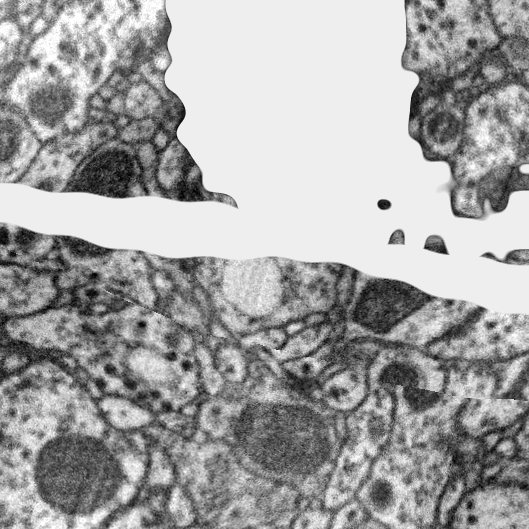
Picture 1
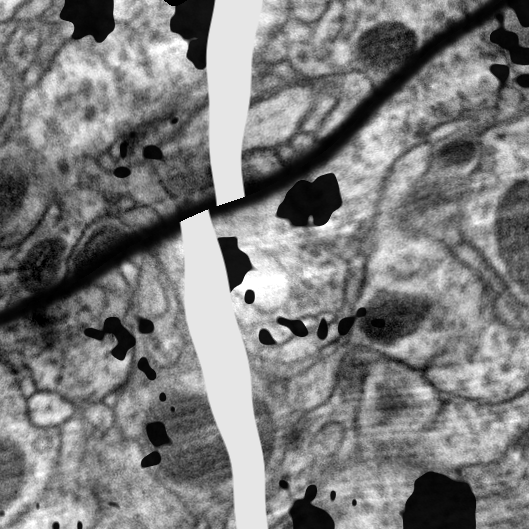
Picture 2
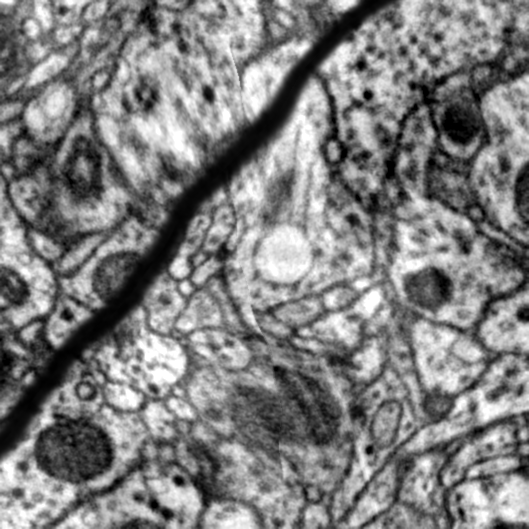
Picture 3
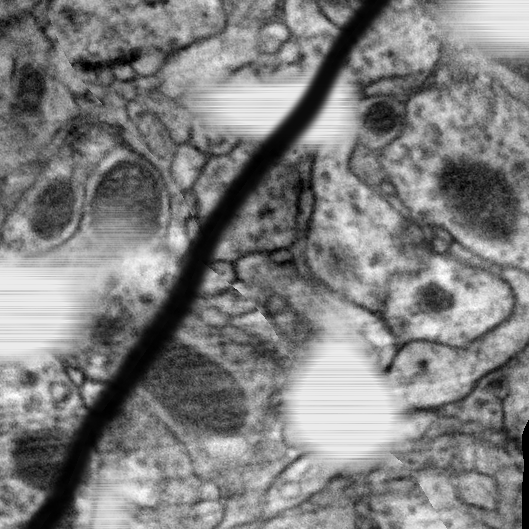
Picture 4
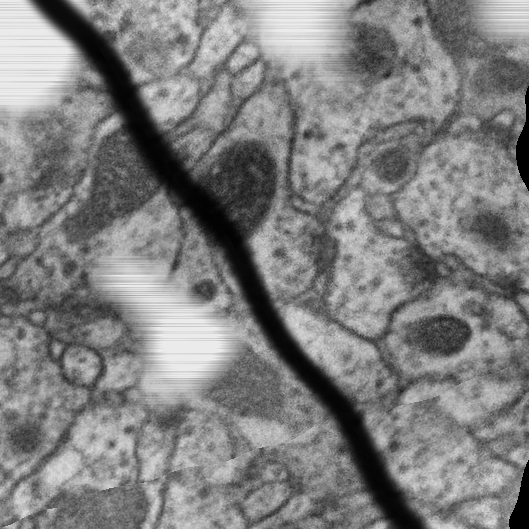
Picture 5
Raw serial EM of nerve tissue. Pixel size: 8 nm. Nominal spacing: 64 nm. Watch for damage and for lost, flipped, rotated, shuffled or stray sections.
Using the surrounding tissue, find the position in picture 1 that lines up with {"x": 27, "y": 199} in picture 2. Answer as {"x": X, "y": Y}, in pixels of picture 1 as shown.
{"x": 24, "y": 137}

